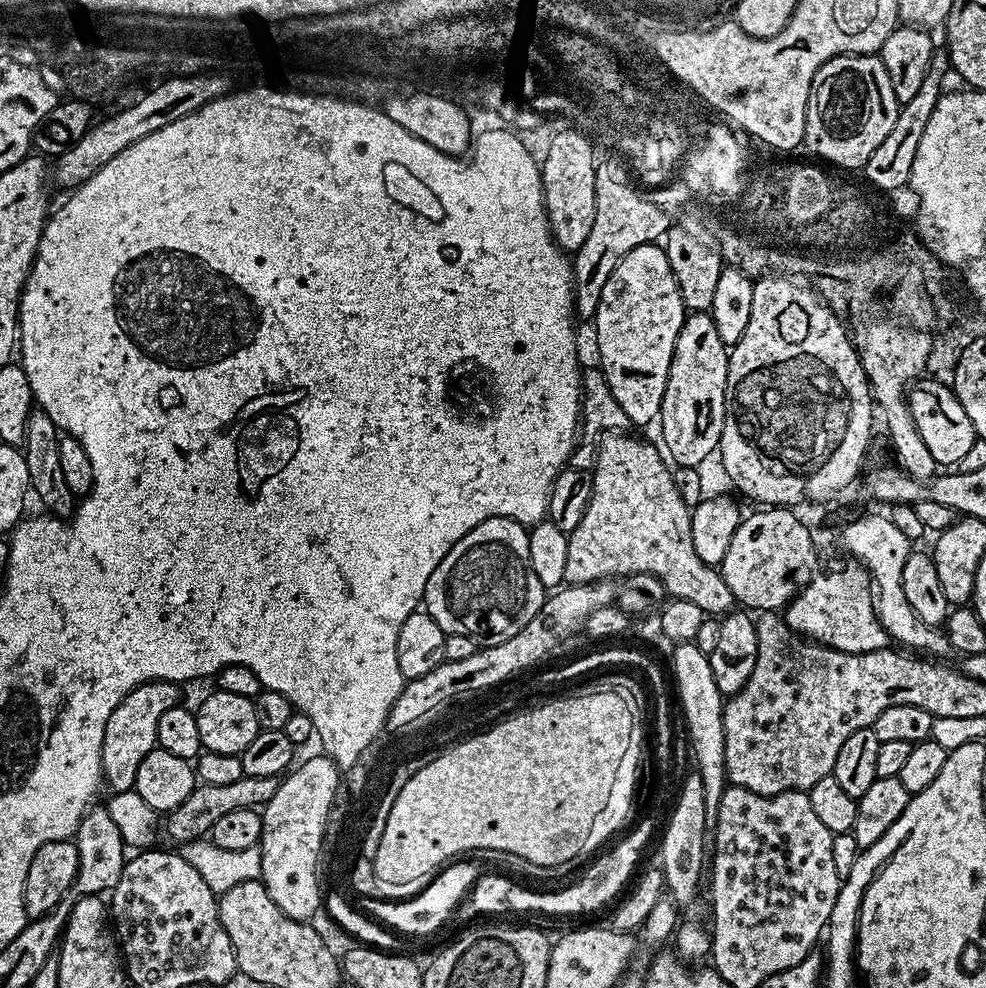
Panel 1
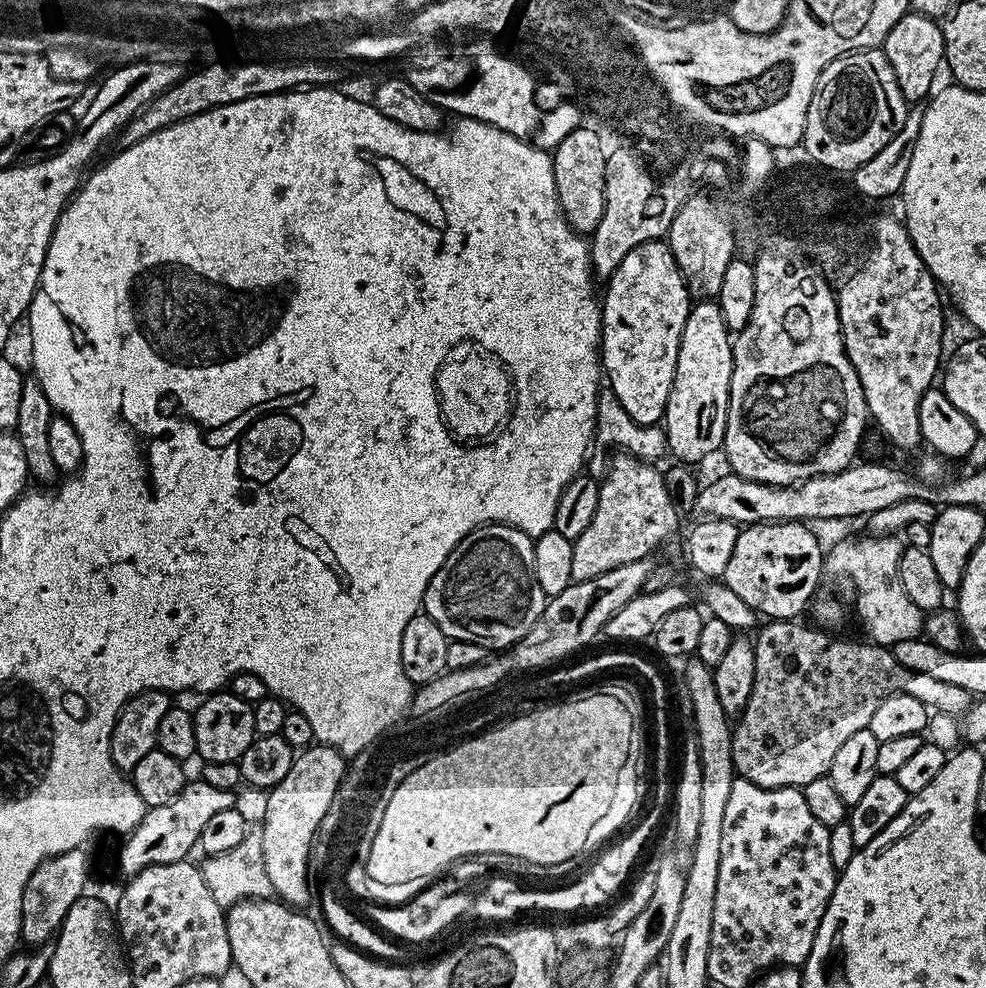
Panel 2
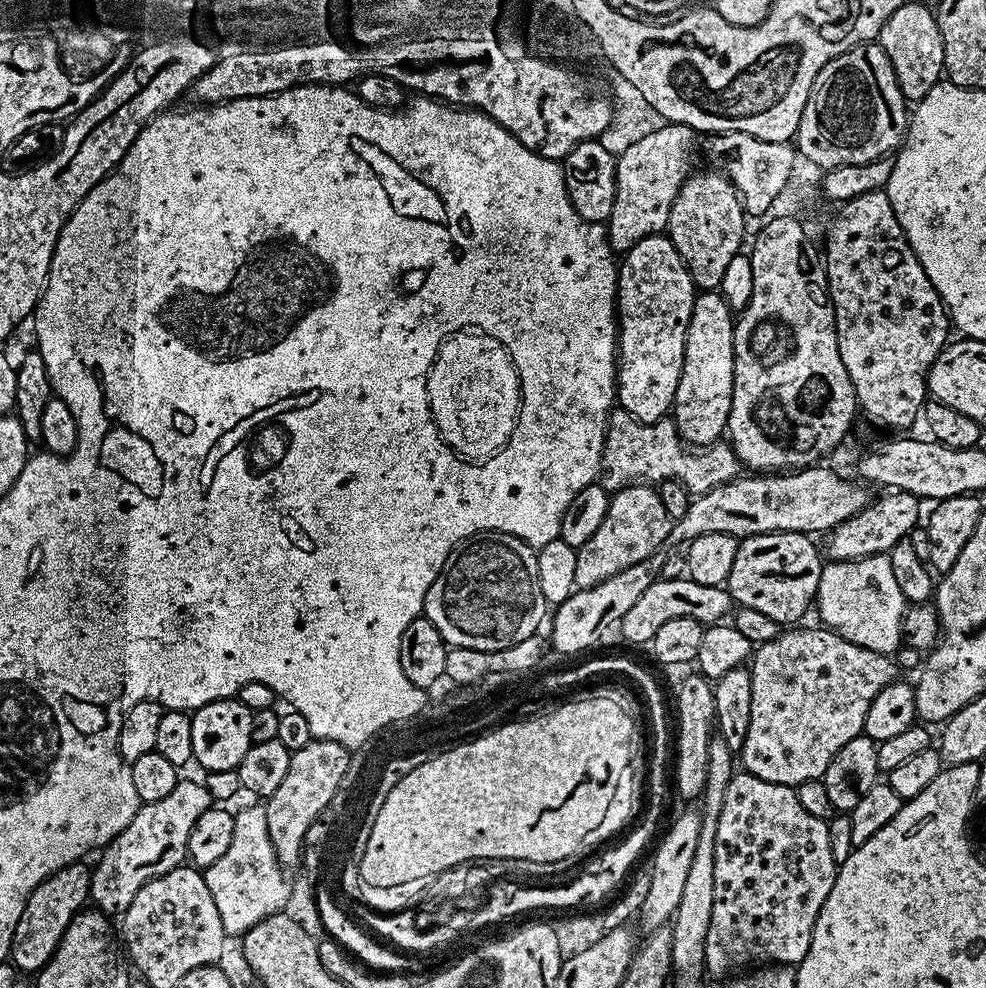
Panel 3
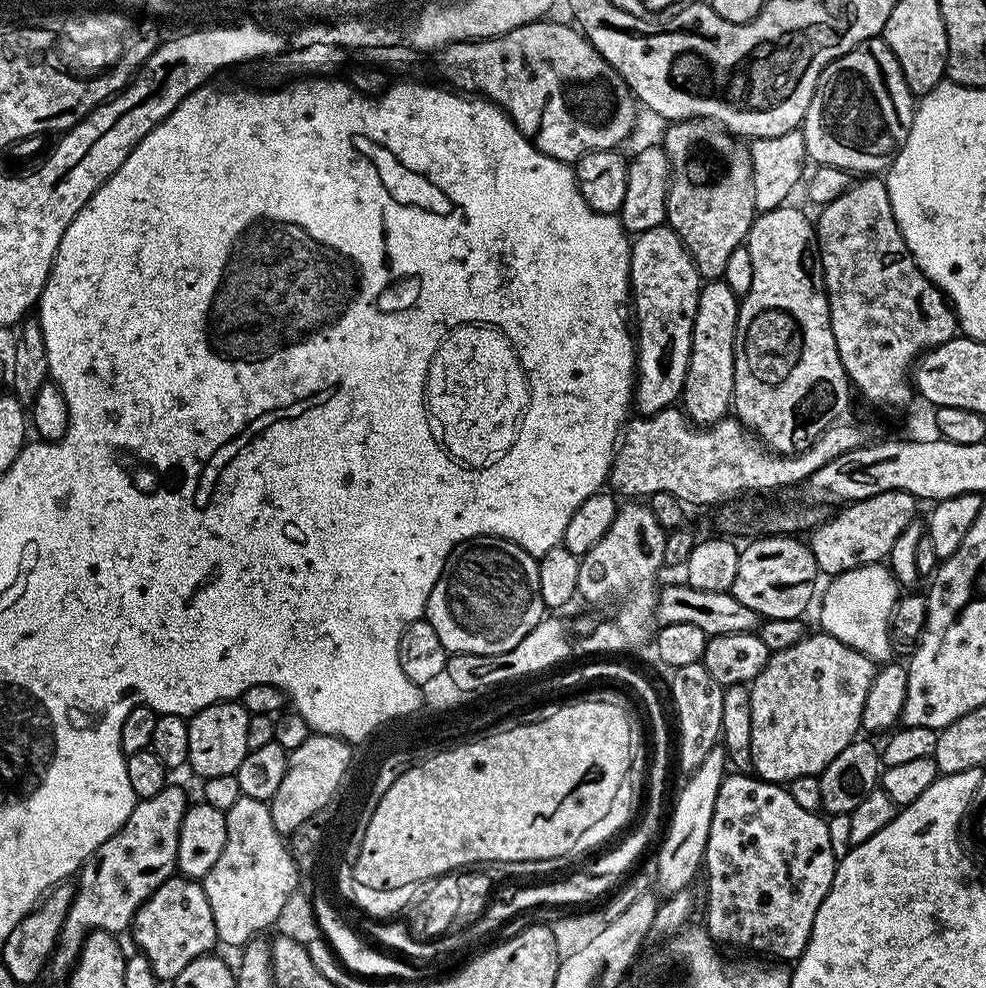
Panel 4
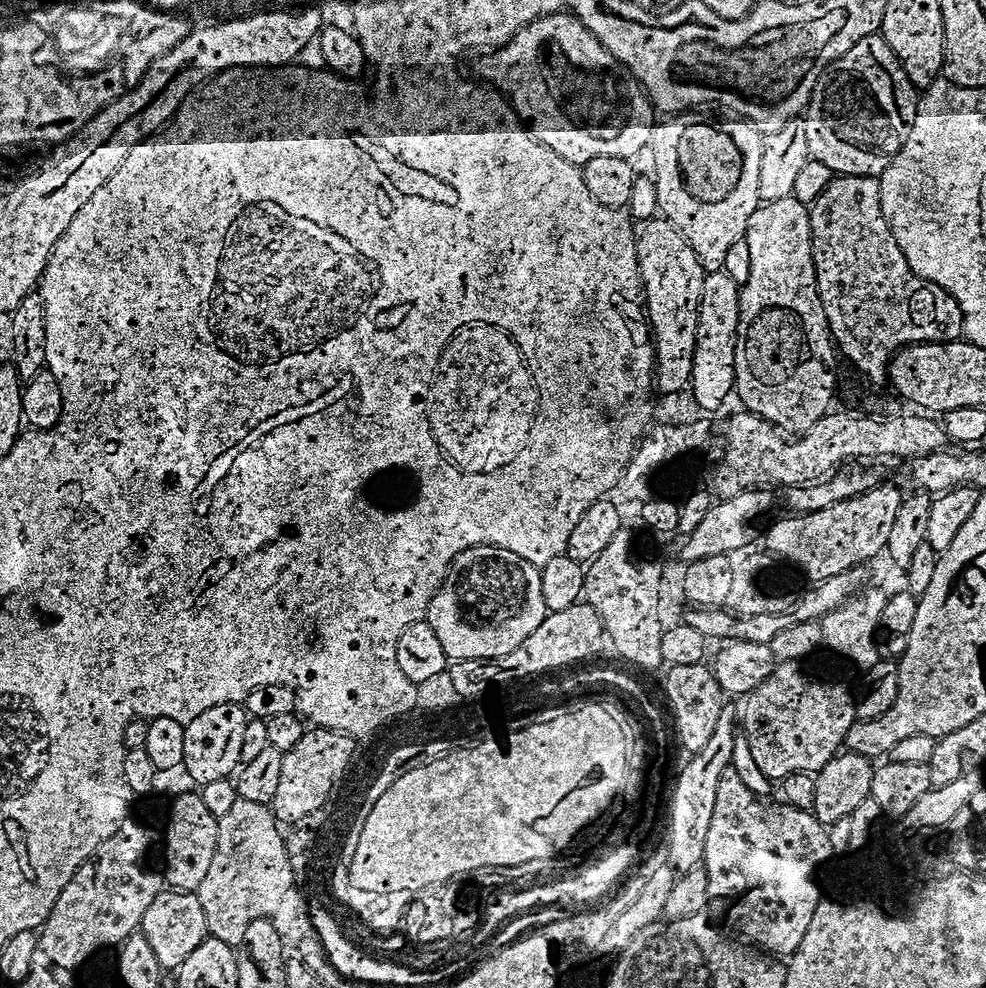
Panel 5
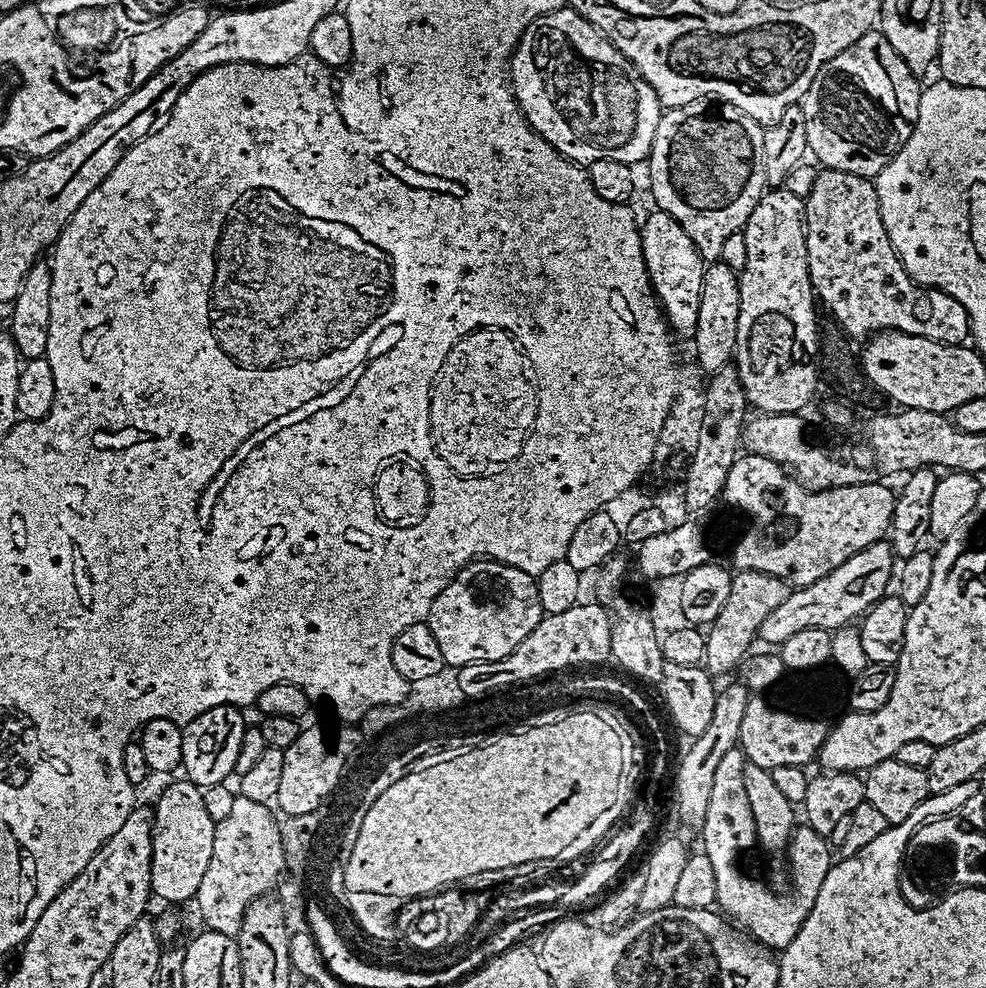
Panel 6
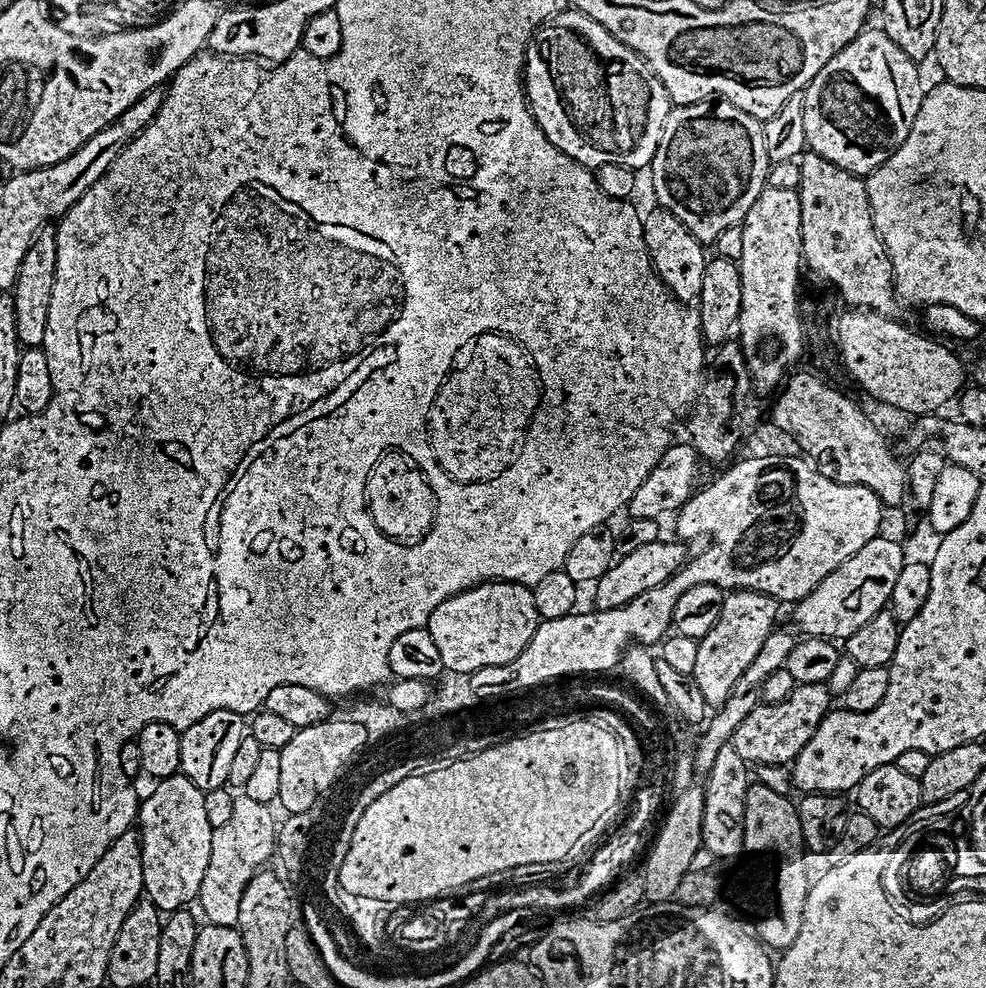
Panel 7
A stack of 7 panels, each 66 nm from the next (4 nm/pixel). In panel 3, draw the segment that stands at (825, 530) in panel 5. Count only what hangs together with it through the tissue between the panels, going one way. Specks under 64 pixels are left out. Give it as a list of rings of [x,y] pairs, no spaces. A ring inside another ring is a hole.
[[[895,490],[884,494],[881,500],[873,499],[856,516],[831,530],[830,538],[832,541],[828,544],[829,557],[832,560],[860,560],[864,556],[891,553],[897,542],[905,539],[911,529],[921,523],[920,504],[921,501],[909,492]]]

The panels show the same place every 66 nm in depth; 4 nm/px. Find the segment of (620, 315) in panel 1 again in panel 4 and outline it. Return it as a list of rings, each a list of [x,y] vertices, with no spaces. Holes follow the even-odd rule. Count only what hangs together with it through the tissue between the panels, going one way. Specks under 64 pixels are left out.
[[[661,226],[639,233],[631,241],[630,304],[634,309],[636,387],[634,408],[641,417],[671,408],[681,399],[688,373],[694,318],[702,287],[700,271],[684,249],[680,235]]]

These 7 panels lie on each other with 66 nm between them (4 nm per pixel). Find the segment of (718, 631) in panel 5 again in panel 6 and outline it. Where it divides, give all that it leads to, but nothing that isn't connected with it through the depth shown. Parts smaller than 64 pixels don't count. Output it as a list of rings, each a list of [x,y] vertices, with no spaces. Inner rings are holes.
[[[886,540],[872,543],[858,554],[852,555],[830,574],[824,575],[818,582],[805,584],[791,591],[786,602],[772,610],[762,620],[762,625],[759,626],[757,632],[757,639],[760,642],[768,643],[765,645],[778,646],[801,630],[826,629],[833,632],[837,628],[847,627],[887,593],[889,589],[887,586],[891,576],[893,579],[895,568],[896,555],[892,550],[891,543]]]

